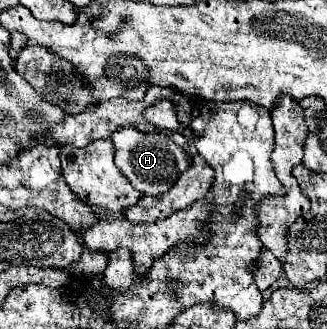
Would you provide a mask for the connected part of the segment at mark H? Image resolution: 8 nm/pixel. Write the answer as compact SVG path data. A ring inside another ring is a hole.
M134 128L116 130L112 134L112 142L116 146L116 164L122 174L130 180L130 184L148 196L160 196L170 186L174 186L176 178L192 164L192 158L186 154L184 148L174 144L162 132L140 132Z

